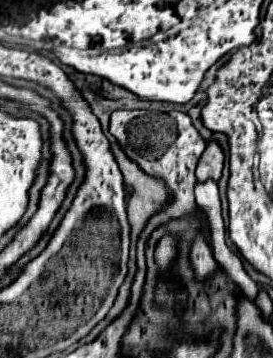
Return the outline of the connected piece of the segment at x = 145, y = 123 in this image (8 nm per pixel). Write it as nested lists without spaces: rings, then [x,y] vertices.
[[[114,110],[110,116],[110,134],[122,144],[128,158],[138,162],[146,174],[166,180],[172,194],[184,194],[186,212],[194,212],[194,184],[196,184],[196,162],[206,148],[206,140],[198,134],[192,120],[184,112],[174,110],[174,118],[166,112],[148,110]]]

